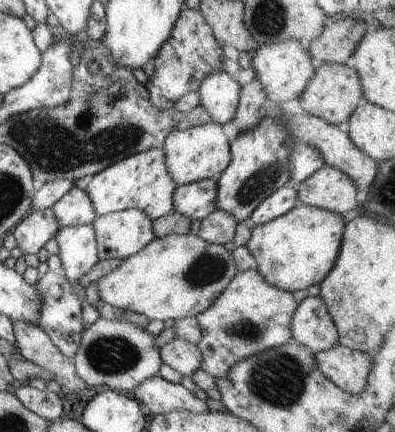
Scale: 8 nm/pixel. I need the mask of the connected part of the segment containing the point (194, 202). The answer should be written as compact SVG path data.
M205 179L177 185L173 194L174 212L187 216L192 222L203 220L217 209L217 180Z

